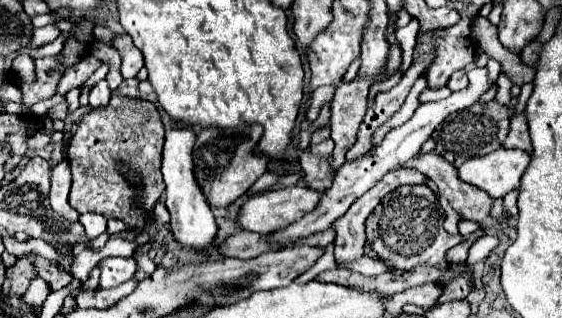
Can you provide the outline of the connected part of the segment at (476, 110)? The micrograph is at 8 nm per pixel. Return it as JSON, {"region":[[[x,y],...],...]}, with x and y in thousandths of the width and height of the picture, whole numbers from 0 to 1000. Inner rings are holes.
{"region":[[[872,318],[865,330],[843,324],[843,336],[833,336],[829,349],[811,349],[797,374],[790,374],[786,393],[776,399],[769,425],[776,443],[776,481],[797,500],[797,513],[804,513],[808,525],[815,525],[836,494],[854,494],[890,469],[904,418],[904,387],[907,387],[904,336],[893,336],[883,318]]]}

